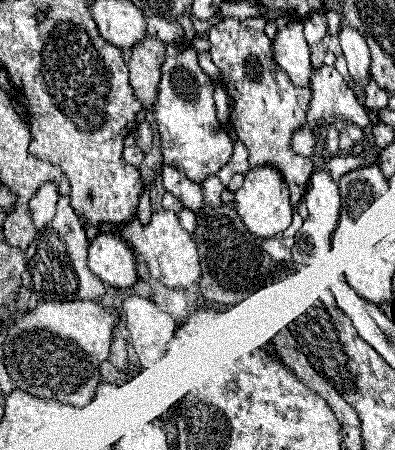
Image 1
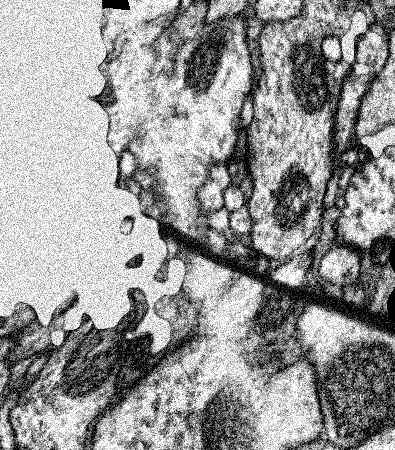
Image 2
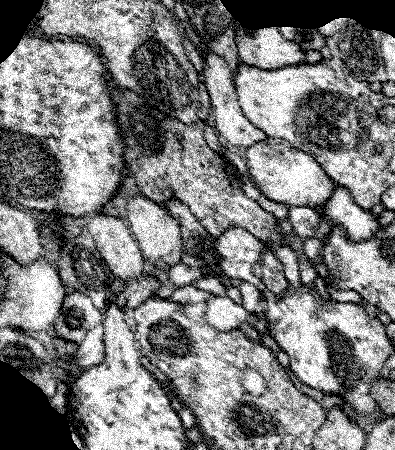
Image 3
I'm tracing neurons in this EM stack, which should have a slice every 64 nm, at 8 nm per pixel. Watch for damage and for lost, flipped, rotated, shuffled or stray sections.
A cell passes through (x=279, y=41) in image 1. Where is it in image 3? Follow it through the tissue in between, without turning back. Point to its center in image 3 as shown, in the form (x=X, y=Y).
(x=340, y=210)

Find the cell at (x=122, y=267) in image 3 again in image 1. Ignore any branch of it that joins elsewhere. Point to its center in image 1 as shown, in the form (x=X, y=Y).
(x=150, y=328)

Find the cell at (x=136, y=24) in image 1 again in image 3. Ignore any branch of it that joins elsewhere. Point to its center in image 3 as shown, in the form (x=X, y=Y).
(x=337, y=442)

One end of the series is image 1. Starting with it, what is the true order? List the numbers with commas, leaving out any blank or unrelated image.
1, 2, 3

